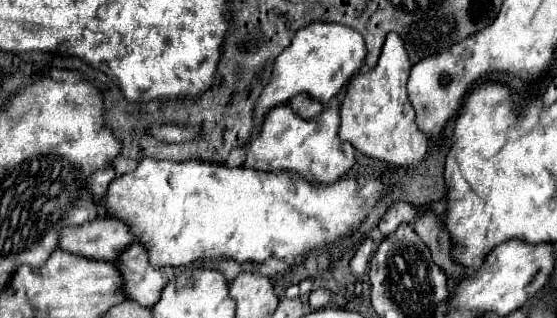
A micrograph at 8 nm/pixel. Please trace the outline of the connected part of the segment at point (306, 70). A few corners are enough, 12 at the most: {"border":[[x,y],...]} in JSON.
{"border":[[311,23],[277,57],[257,101],[307,93],[327,105],[365,63],[347,25]]}

